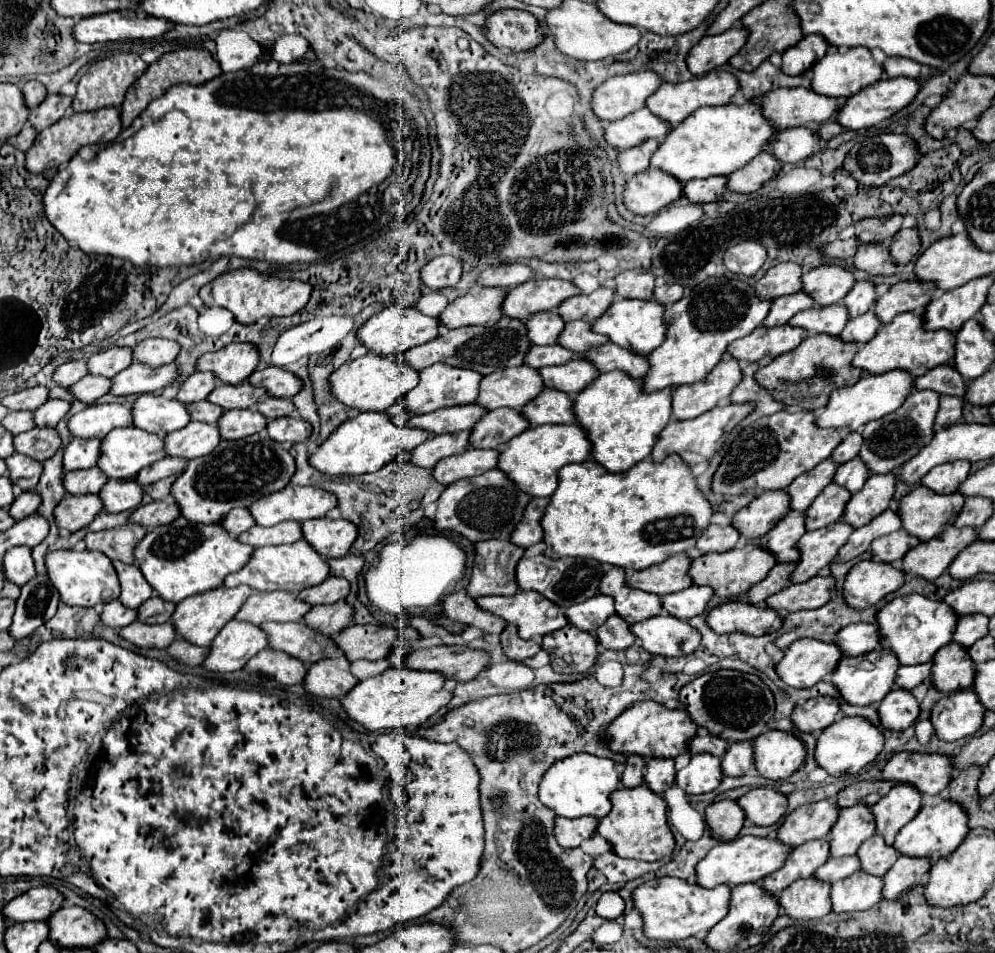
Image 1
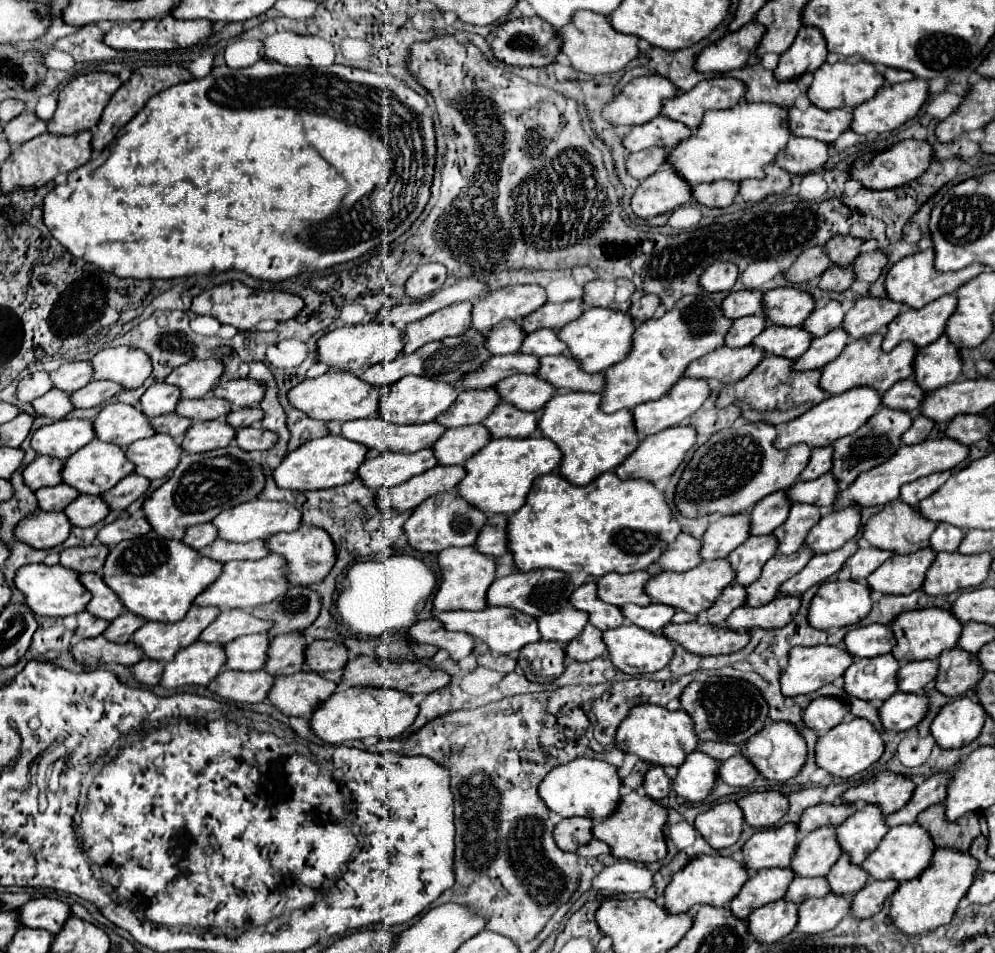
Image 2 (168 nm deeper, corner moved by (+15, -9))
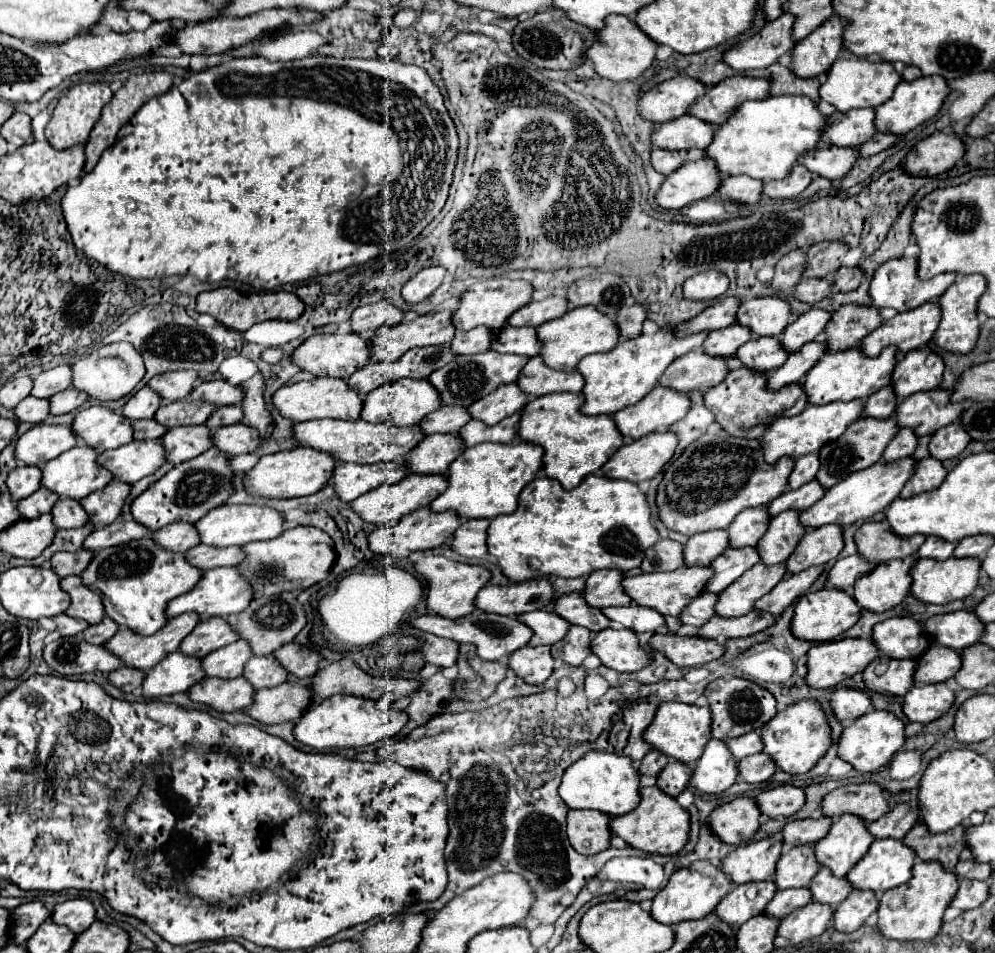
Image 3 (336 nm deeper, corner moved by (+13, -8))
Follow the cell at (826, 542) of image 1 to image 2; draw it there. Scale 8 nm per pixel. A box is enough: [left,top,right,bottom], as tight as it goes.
[746,547,812,607]

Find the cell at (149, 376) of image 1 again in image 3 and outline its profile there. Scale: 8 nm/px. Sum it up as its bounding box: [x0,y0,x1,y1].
[50,388,88,414]

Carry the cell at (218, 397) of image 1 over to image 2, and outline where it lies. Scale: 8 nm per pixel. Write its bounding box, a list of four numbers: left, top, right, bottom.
[176,397,232,421]

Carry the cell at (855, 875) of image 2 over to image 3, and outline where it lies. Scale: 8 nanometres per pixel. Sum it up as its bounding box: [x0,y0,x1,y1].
[810,868,854,908]

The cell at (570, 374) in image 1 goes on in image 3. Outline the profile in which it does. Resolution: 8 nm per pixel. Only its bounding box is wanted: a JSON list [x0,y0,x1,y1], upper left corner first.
[468,382,528,426]

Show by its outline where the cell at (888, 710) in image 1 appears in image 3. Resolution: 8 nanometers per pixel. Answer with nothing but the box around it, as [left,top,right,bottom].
[902,684,954,724]

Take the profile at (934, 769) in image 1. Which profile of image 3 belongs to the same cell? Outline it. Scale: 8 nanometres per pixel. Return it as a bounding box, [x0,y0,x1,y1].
[822,782,892,822]

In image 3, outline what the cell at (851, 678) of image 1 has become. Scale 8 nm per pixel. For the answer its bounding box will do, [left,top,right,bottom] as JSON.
[862,656,916,696]

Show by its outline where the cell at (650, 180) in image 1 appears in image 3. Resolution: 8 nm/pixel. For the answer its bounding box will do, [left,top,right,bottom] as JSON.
[656,158,720,210]

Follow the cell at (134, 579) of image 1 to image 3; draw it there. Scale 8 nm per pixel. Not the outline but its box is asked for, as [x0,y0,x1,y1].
[62,576,106,624]

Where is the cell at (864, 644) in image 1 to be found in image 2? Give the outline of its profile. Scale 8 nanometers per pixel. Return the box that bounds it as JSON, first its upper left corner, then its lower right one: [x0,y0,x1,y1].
[844,625,896,657]

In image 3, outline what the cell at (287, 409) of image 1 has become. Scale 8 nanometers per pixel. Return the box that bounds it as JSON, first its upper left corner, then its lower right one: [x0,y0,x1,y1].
[206,406,242,432]

